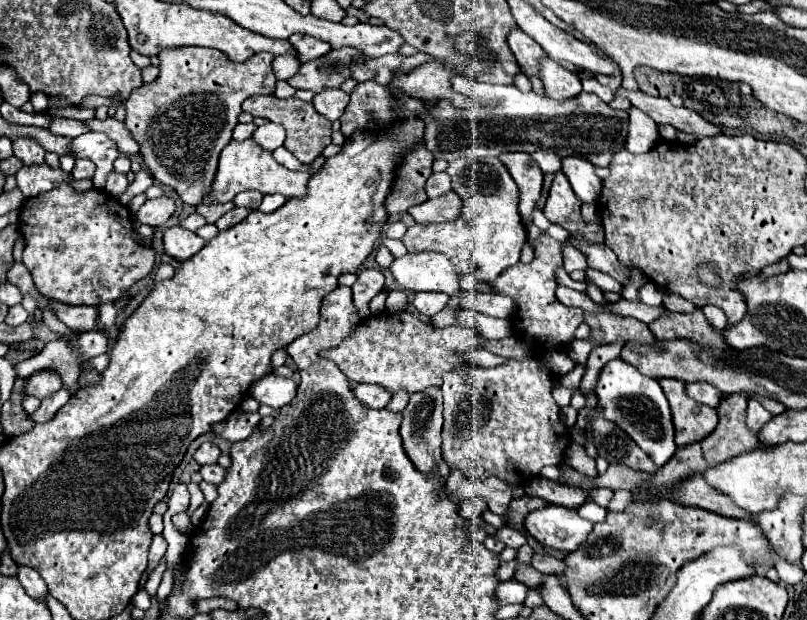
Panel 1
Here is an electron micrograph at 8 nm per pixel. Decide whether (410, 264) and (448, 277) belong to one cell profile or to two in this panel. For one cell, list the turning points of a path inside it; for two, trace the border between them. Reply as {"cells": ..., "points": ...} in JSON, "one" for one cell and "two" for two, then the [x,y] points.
{"cells":"one","points":[[429,278]]}

